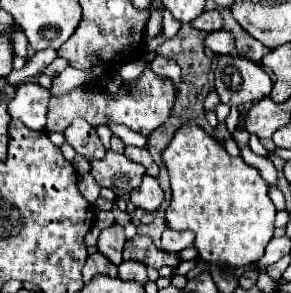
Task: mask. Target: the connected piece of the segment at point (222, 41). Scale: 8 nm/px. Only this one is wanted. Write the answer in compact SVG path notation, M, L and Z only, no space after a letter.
M219 29L219 31L213 31L213 33L207 35L205 45L207 45L215 55L229 55L229 53L233 51L233 47L235 47L235 39L233 39L233 35L231 35L229 31Z

